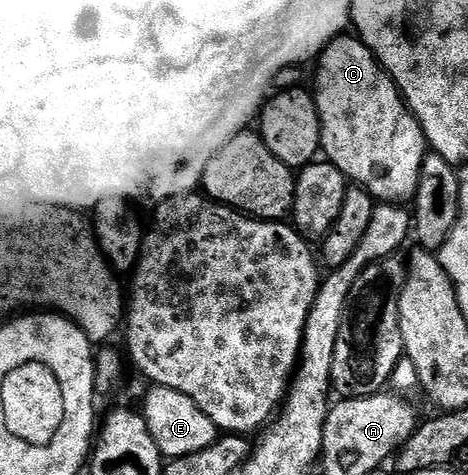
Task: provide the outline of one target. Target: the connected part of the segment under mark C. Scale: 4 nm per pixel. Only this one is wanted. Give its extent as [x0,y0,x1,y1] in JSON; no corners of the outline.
[316,39,428,201]

